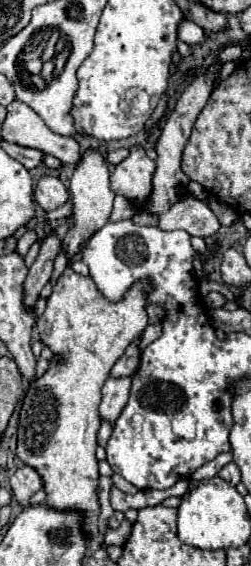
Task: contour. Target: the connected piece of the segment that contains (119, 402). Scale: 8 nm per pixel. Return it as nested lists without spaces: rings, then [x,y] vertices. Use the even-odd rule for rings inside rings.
[[[121,379],[115,381],[115,385],[103,385],[103,399],[101,399],[101,405],[99,405],[99,413],[101,413],[101,419],[113,423],[117,419],[117,415],[121,413],[125,401],[129,397],[129,391],[127,391],[127,385],[121,387]]]

